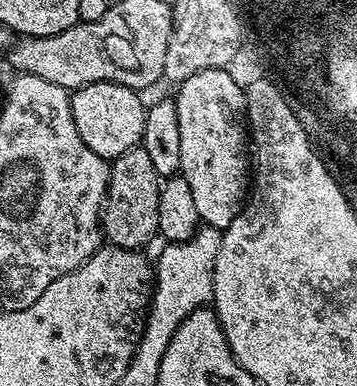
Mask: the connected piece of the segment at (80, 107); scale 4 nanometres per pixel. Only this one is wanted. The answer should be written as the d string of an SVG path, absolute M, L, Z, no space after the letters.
M112 82L89 84L71 94L73 108L73 124L77 124L77 132L97 156L113 160L129 148L140 145L143 140L147 106L142 102L140 91L130 90L127 86Z

